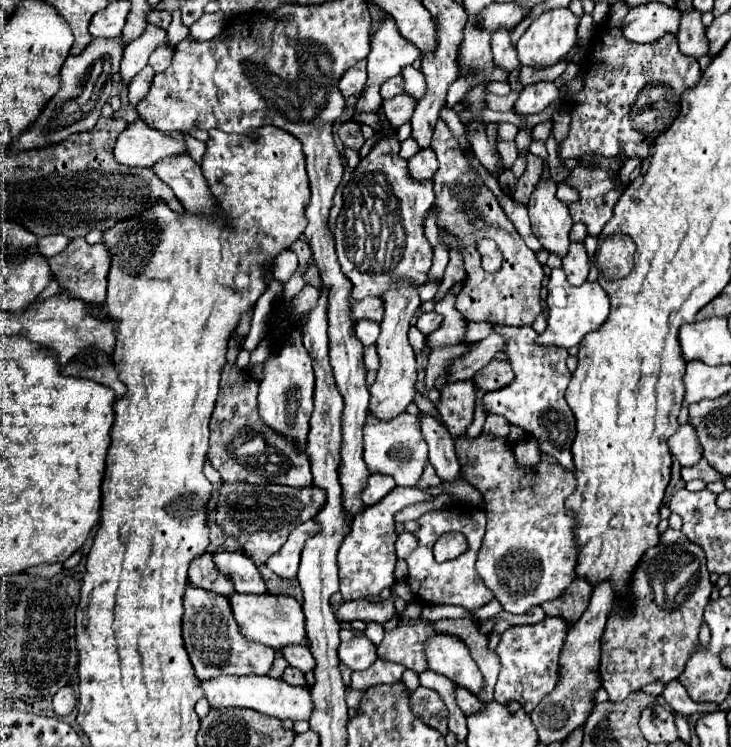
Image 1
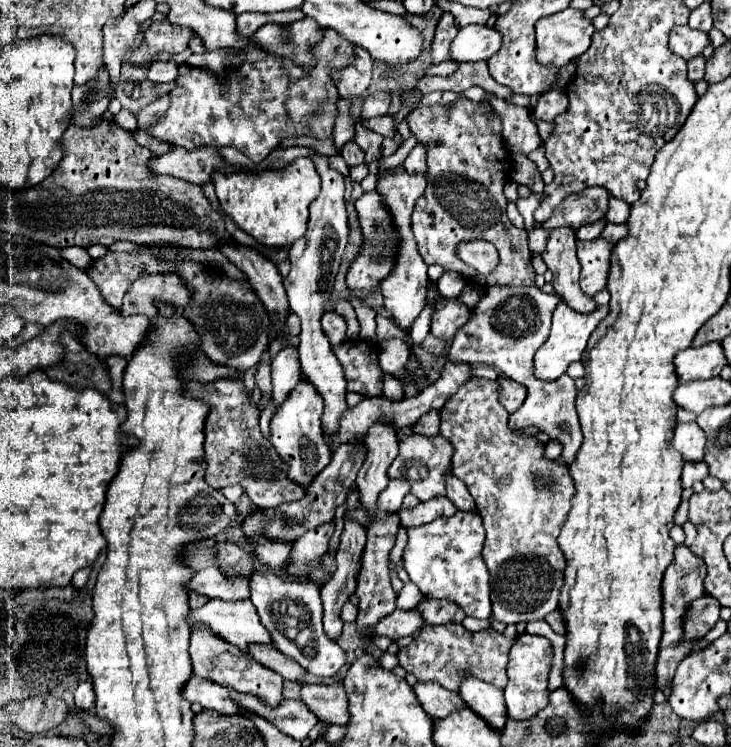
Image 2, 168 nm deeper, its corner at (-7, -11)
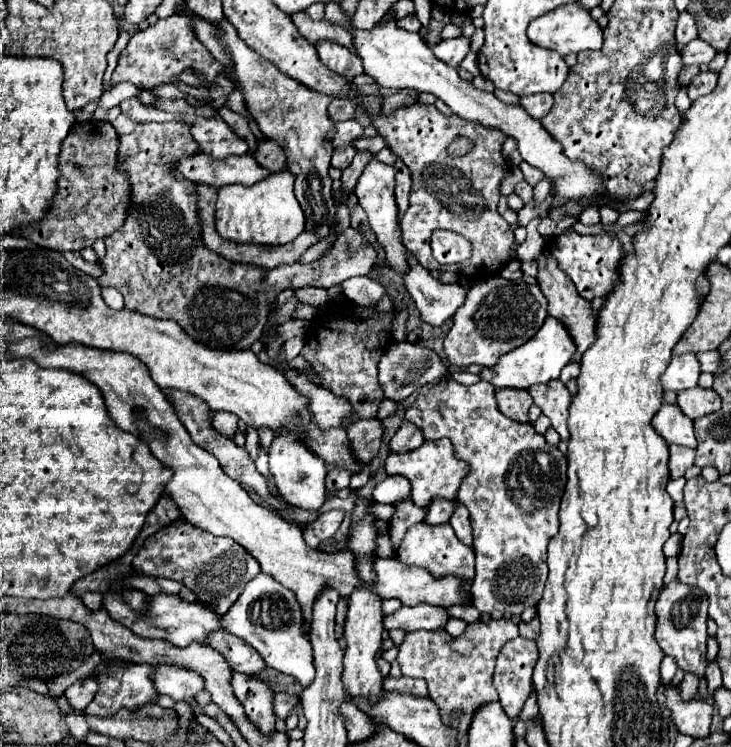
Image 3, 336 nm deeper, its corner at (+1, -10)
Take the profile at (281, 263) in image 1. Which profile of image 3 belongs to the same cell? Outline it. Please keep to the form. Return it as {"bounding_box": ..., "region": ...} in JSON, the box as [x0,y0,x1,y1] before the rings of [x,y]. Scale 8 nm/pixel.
{"bounding_box":[245,426,259,458],"region":[[[247,426],[247,436],[245,436],[245,446],[251,452],[251,458],[257,458],[257,446],[259,446],[259,436],[257,430],[251,430],[251,426]]]}

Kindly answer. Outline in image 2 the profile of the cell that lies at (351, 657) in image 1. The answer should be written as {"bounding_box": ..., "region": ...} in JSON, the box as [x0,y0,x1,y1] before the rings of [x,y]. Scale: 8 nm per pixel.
{"bounding_box":[249,571,345,679],"region":[[[259,571],[255,573],[255,579],[251,579],[249,599],[257,609],[261,625],[269,631],[271,645],[285,657],[297,661],[305,671],[321,679],[329,679],[345,663],[345,651],[341,651],[341,647],[335,641],[329,641],[323,633],[323,601],[319,591],[321,587],[315,581],[283,579],[275,573]]]}

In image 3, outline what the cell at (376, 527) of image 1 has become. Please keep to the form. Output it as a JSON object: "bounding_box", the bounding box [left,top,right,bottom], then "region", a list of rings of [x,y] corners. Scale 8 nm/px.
{"bounding_box":[425,498,453,524],"region":[[[433,498],[431,506],[427,506],[425,522],[427,524],[445,524],[445,522],[449,522],[451,514],[453,514],[453,500]]]}

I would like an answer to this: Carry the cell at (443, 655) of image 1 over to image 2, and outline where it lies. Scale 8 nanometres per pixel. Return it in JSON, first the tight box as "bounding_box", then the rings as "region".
{"bounding_box":[459,679,507,731],"region":[[[463,679],[459,693],[473,713],[491,723],[495,731],[503,731],[507,721],[507,707],[501,689],[491,687],[479,679]]]}

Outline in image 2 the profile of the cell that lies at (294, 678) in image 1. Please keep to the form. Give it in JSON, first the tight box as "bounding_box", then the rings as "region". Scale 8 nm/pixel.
{"bounding_box":[301,683,349,725],"region":[[[341,683],[331,685],[303,685],[301,687],[301,701],[311,709],[311,713],[331,725],[349,725],[349,711],[347,711],[347,693]]]}

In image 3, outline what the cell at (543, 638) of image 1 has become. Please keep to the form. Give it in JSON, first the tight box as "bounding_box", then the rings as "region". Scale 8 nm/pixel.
{"bounding_box":[493,638,537,720],"region":[[[515,638],[509,640],[497,658],[495,674],[493,674],[493,686],[499,692],[499,702],[505,710],[505,714],[515,720],[519,718],[525,700],[533,692],[531,674],[537,662],[537,642]]]}

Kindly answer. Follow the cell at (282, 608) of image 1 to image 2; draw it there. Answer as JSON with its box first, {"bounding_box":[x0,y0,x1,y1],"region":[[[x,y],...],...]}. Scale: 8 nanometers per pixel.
{"bounding_box":[187,599,271,651],"region":[[[209,599],[203,607],[191,609],[187,621],[191,627],[197,625],[207,627],[219,639],[237,645],[241,651],[247,651],[247,643],[271,643],[249,599],[241,601]]]}

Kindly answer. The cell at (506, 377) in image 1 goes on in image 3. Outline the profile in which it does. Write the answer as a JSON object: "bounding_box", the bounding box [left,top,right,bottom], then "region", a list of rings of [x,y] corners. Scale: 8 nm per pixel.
{"bounding_box":[497,390,533,422],"region":[[[497,390],[499,412],[517,422],[529,422],[529,406],[533,404],[527,390]]]}

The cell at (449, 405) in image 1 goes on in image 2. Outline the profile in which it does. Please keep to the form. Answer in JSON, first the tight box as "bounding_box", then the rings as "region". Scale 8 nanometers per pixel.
{"bounding_box":[413,411,439,437],"region":[[[431,411],[431,413],[423,415],[423,419],[419,419],[419,423],[415,423],[413,433],[423,435],[423,437],[439,435],[439,411]]]}

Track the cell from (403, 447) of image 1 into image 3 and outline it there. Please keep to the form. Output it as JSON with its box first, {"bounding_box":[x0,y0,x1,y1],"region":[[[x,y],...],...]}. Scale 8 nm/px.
{"bounding_box":[385,438,467,508],"region":[[[447,438],[423,442],[419,448],[411,450],[411,452],[389,454],[389,458],[385,460],[385,470],[389,476],[391,474],[405,476],[411,482],[411,500],[423,508],[437,496],[455,500],[459,484],[461,484],[463,476],[467,474],[467,466],[453,456],[453,446],[451,446],[451,440],[447,440]]]}

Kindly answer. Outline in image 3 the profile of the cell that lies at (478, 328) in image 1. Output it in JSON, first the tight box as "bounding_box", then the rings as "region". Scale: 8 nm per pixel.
{"bounding_box":[405,254,469,326],"region":[[[409,254],[409,266],[411,270],[405,276],[405,286],[421,312],[423,322],[441,326],[465,302],[469,288],[463,284],[441,284],[423,266],[417,266],[413,254]]]}

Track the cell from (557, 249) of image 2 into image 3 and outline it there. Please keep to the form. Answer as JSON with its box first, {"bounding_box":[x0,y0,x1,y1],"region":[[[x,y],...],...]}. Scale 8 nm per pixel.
{"bounding_box":[537,256,595,362],"region":[[[539,256],[537,266],[539,266],[537,282],[539,282],[539,288],[549,302],[547,312],[549,312],[549,316],[561,320],[569,328],[569,332],[577,344],[577,354],[575,354],[573,362],[581,362],[583,352],[595,342],[595,310],[591,308],[591,302],[587,302],[585,298],[579,296],[579,292],[575,290],[575,284],[563,274],[563,270],[559,270],[559,264],[553,258]]]}

